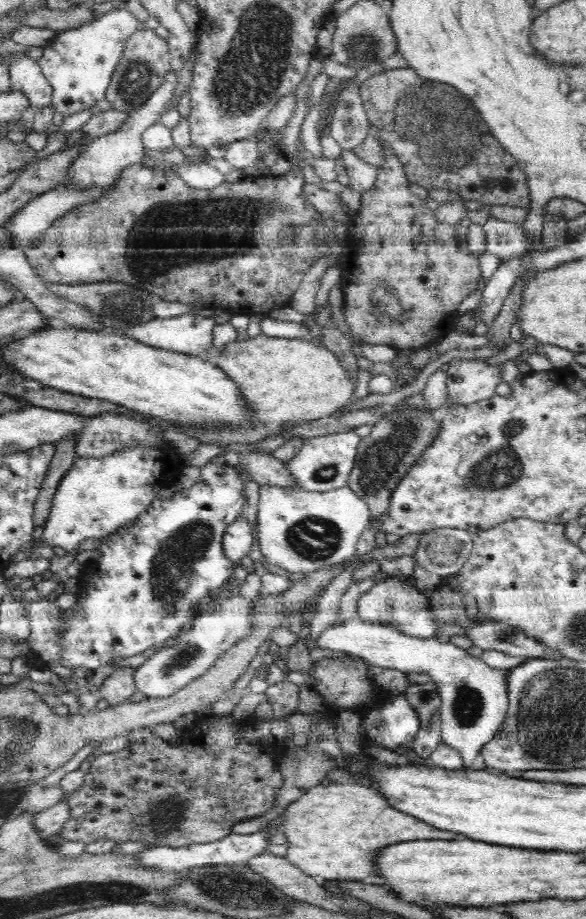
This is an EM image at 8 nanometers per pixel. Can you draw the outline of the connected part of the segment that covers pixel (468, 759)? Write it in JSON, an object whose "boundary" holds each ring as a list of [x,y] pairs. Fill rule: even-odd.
{"boundary":[[[357,616],[328,626],[316,638],[316,647],[345,652],[382,668],[429,674],[441,698],[439,717],[442,740],[454,750],[460,751],[466,769],[471,768],[484,744],[492,740],[494,734],[506,724],[506,712],[510,706],[506,680],[510,670],[492,668],[479,656],[470,655],[466,649],[459,648],[451,641],[440,642],[436,637],[416,638],[386,624],[366,622]]]}

